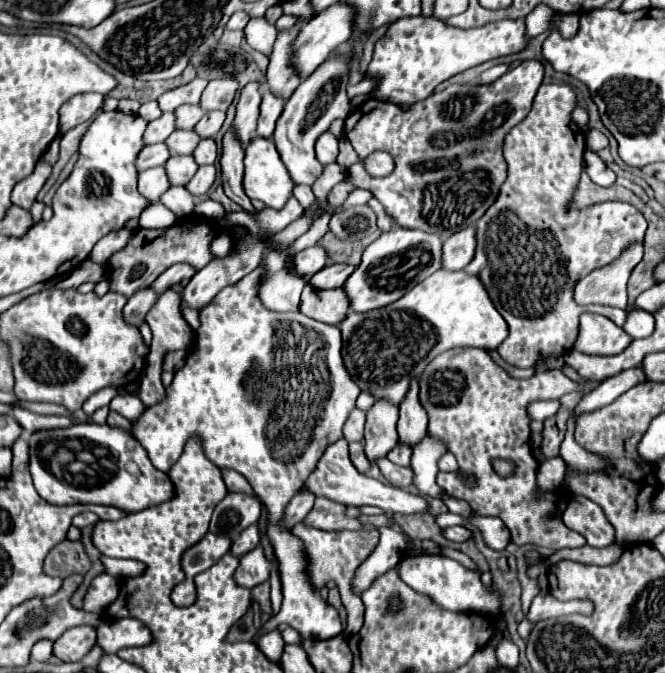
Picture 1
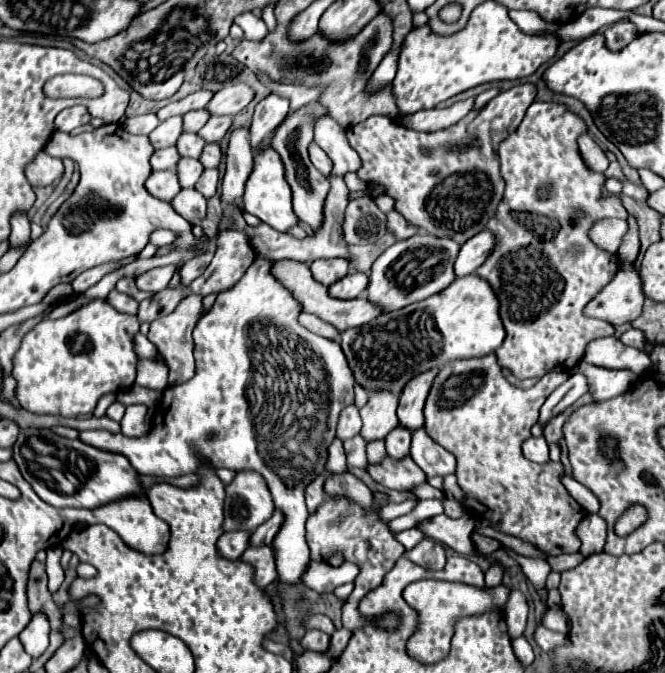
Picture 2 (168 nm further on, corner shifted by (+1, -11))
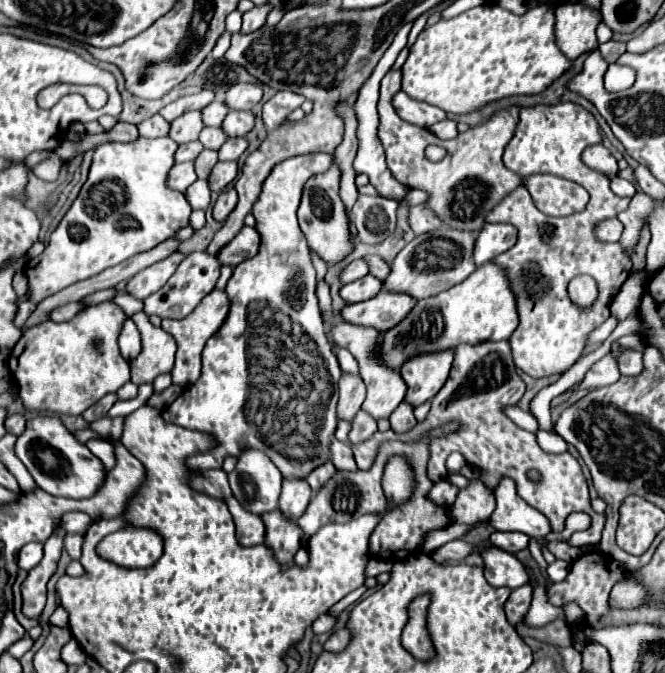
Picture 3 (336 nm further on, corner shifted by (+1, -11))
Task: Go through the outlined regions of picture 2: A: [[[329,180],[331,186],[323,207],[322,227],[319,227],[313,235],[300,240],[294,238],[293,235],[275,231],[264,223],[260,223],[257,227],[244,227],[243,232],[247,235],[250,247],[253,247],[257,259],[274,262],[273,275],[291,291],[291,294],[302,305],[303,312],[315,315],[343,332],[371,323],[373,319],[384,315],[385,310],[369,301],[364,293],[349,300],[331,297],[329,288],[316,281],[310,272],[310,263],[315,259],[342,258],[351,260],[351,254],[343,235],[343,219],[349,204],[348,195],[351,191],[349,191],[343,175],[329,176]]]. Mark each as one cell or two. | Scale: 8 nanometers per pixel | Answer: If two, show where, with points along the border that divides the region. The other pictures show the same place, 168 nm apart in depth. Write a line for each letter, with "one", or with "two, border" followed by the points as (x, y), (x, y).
A: two, border (272, 261), (281, 258), (294, 258), (301, 262), (309, 263)

